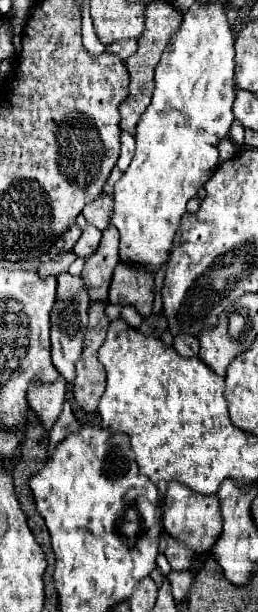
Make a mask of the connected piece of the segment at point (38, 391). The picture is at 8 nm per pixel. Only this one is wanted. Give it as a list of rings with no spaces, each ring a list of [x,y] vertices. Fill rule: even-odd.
[[[58,376],[56,382],[38,382],[38,378],[34,378],[34,382],[30,382],[28,404],[38,414],[40,422],[44,424],[46,430],[52,428],[52,424],[56,422],[56,418],[62,410],[64,392],[66,392],[66,380],[62,376]]]

